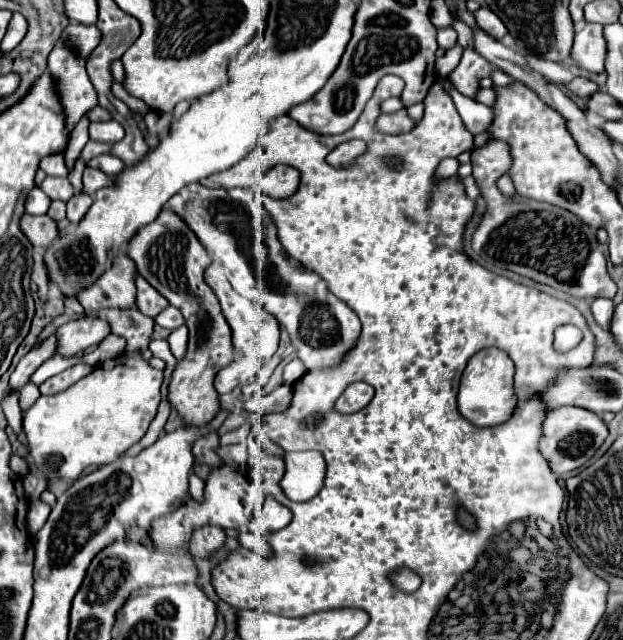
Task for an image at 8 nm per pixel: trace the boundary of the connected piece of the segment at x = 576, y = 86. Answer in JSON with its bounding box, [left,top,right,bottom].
[566,77,598,97]

